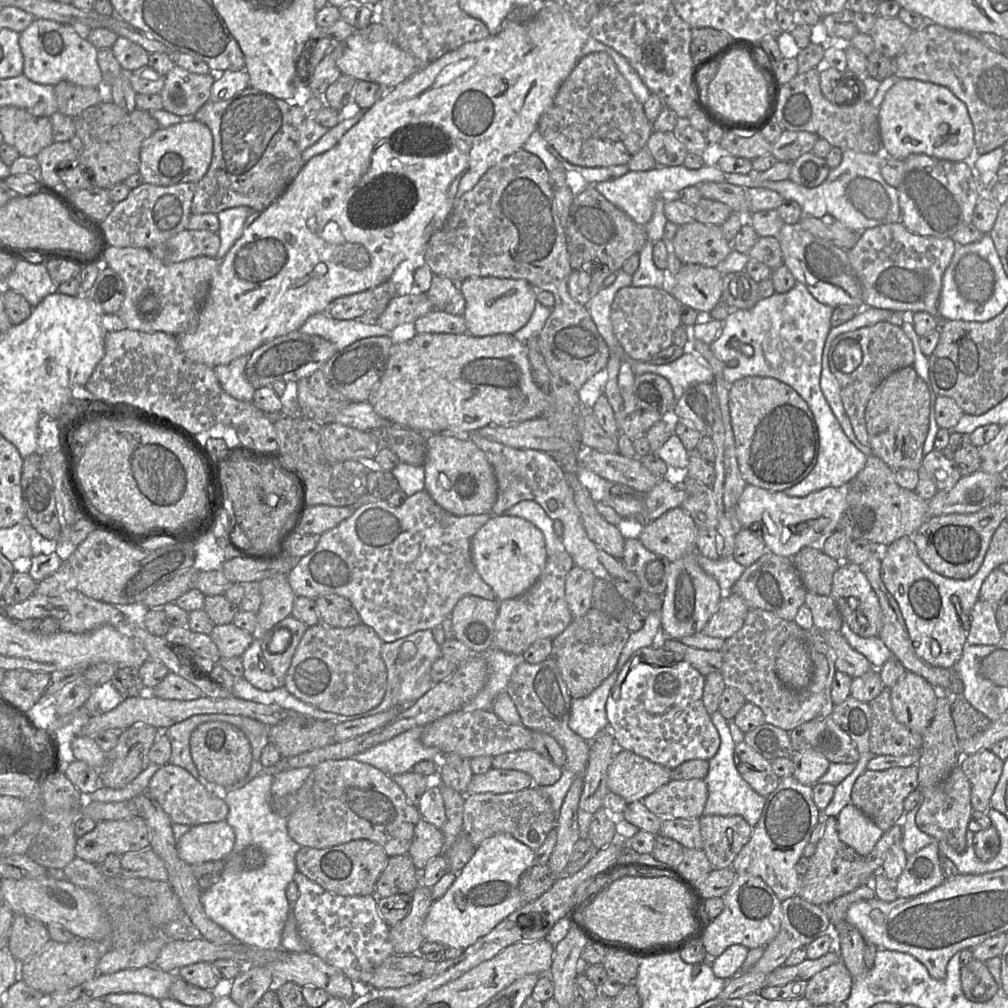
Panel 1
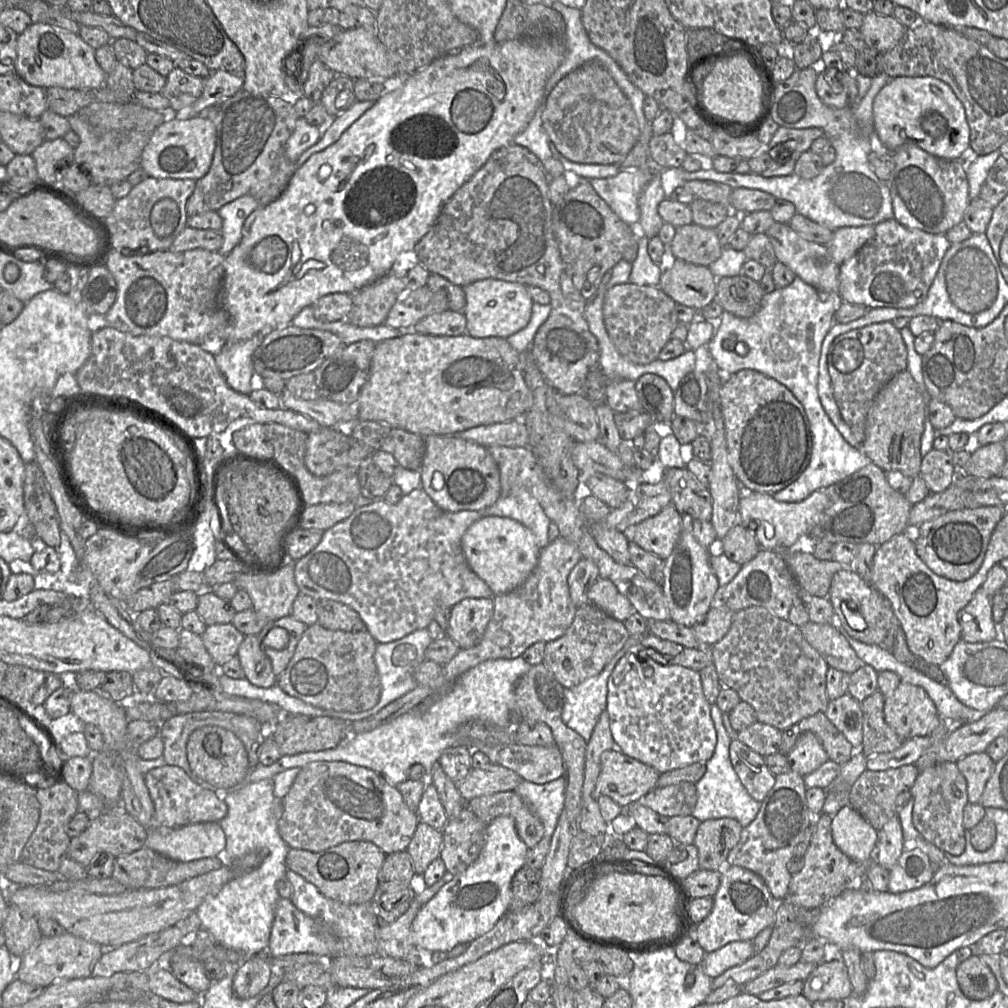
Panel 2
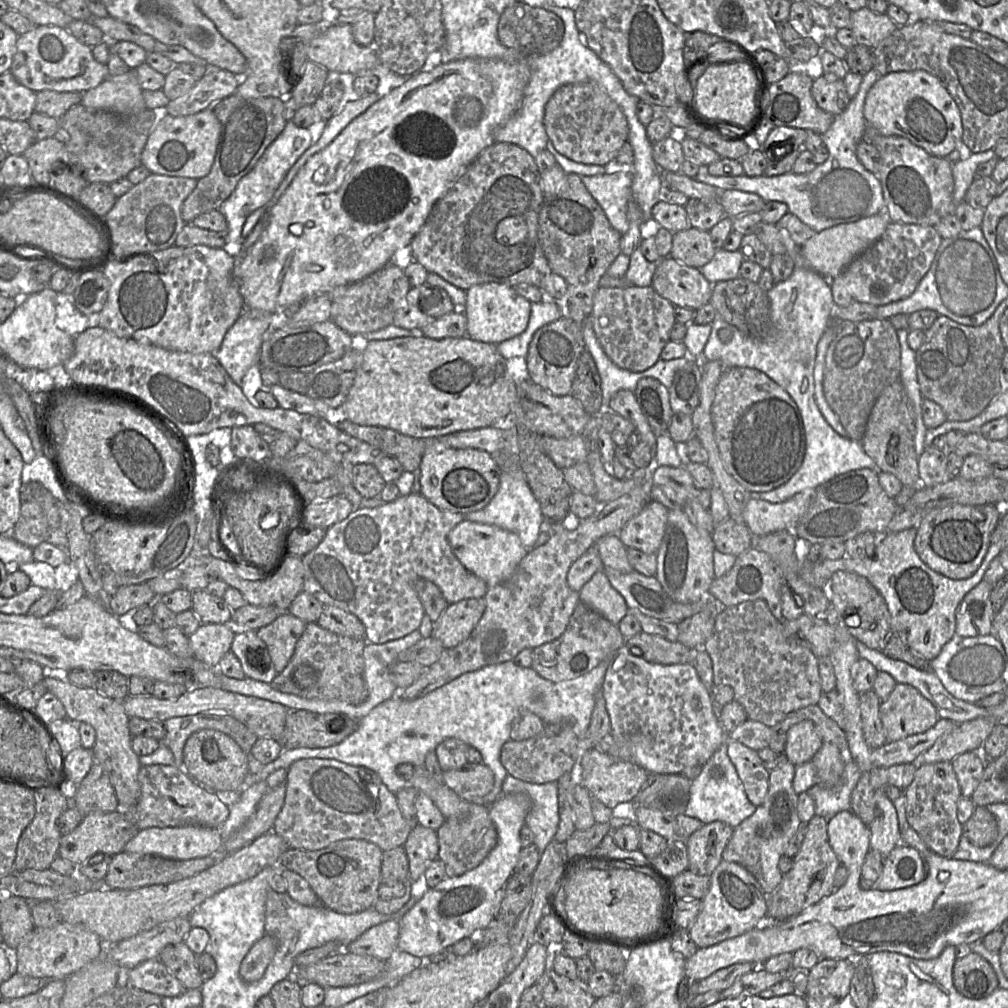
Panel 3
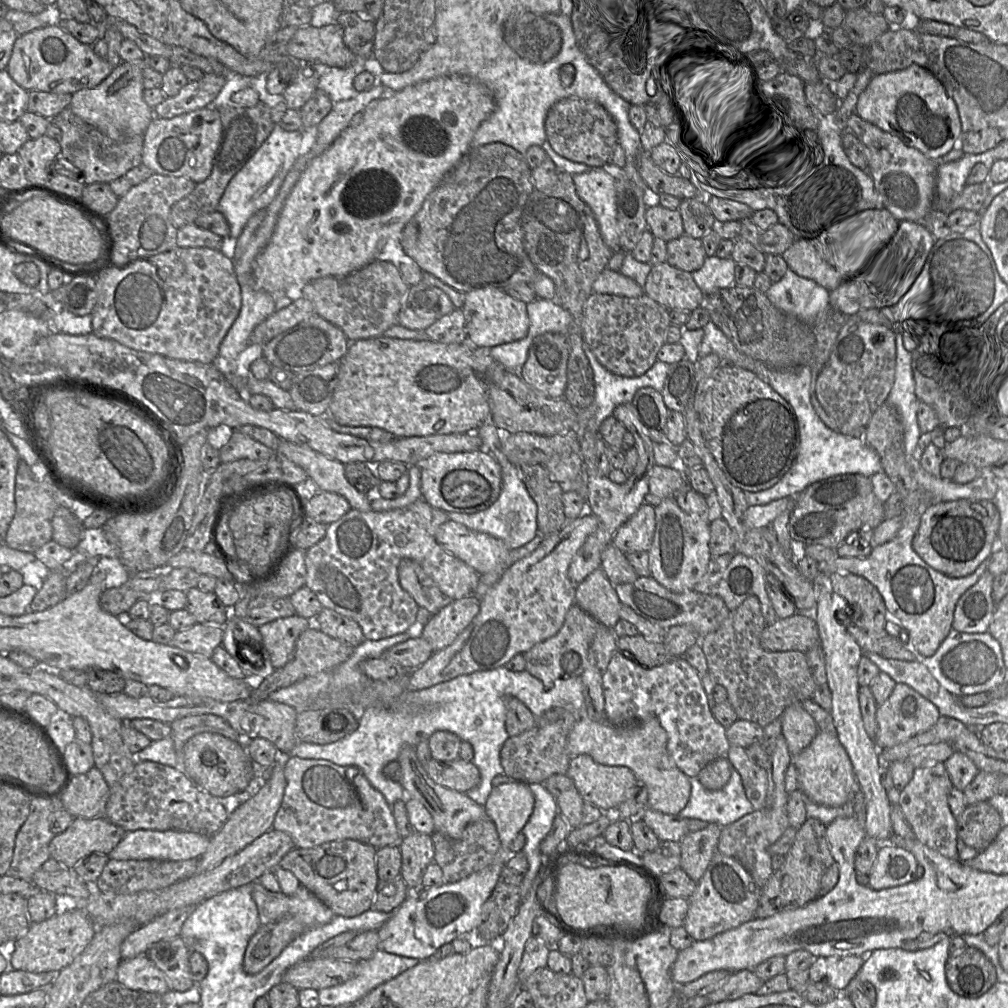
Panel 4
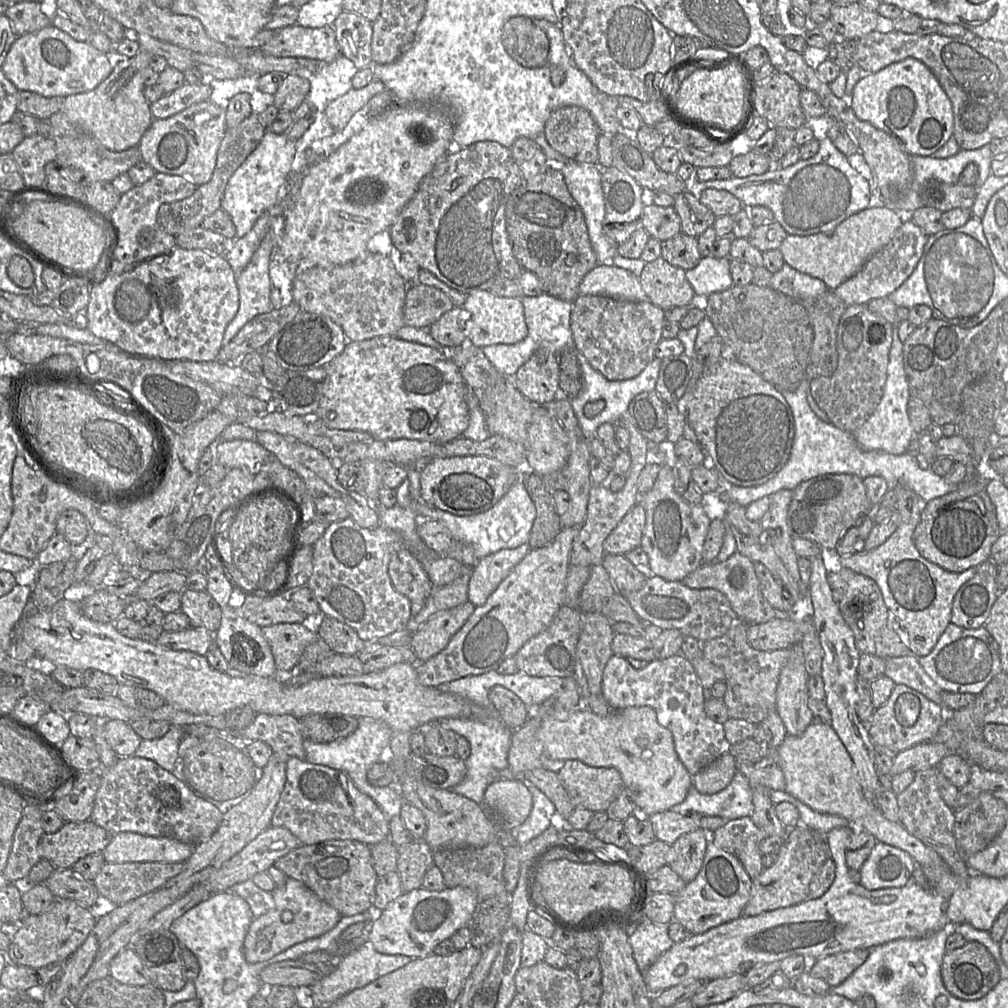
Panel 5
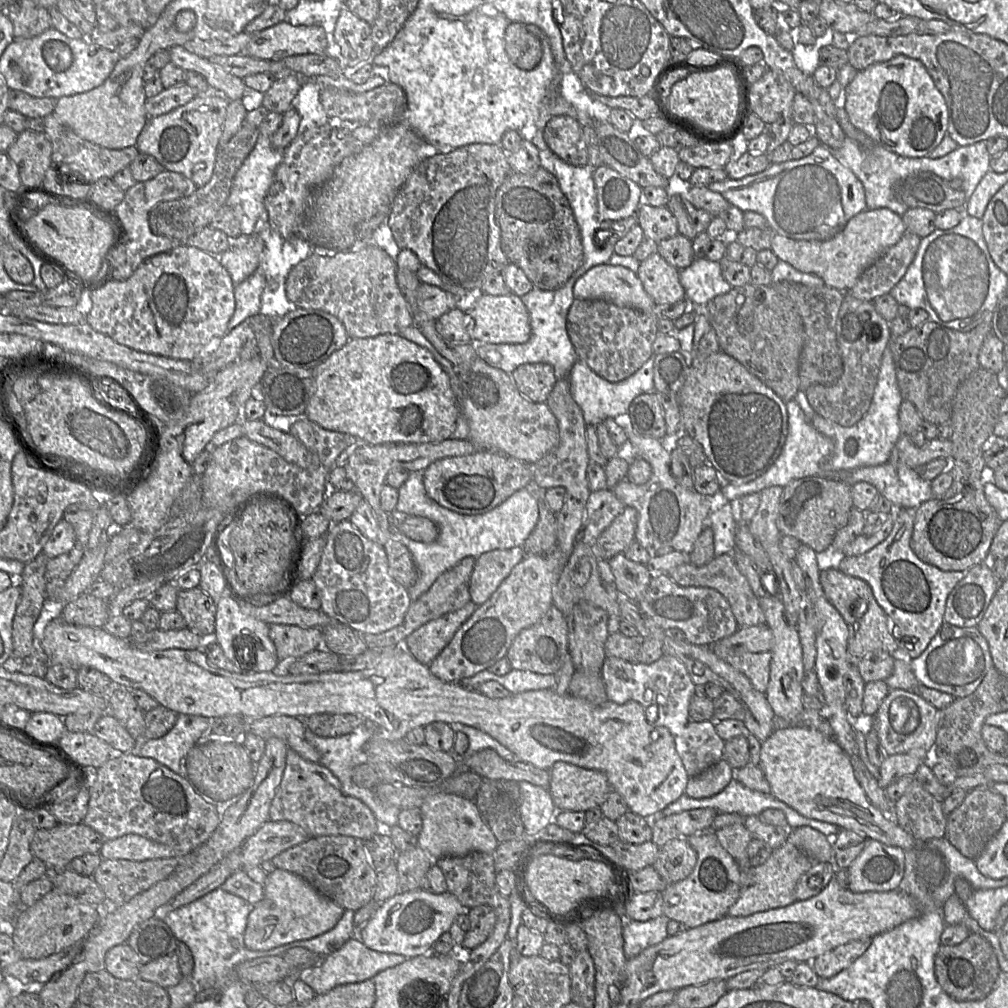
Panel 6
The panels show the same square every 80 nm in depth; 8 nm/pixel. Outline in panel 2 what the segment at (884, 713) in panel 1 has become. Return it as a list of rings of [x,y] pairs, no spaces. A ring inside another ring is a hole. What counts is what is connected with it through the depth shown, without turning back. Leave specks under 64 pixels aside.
[[[876,691],[860,702],[863,712],[863,740],[862,751],[866,757],[878,753],[892,752],[898,749],[906,739],[901,739],[894,730],[886,723],[884,718],[885,696]]]

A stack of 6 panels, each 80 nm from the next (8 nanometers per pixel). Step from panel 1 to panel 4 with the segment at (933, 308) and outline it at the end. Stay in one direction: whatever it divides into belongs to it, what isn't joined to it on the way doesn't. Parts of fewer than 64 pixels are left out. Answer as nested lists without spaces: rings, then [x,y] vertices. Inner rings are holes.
[[[898,221],[890,236],[838,285],[829,288],[830,306],[846,315],[870,304],[887,305],[908,290],[920,275],[935,239],[921,224]]]

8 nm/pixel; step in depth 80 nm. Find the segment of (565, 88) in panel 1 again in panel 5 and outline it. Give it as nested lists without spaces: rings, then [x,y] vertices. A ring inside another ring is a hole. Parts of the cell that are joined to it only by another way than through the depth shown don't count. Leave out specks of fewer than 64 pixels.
[[[578,106],[554,110],[544,127],[549,145],[578,163],[598,163],[599,134],[600,130],[590,112]]]

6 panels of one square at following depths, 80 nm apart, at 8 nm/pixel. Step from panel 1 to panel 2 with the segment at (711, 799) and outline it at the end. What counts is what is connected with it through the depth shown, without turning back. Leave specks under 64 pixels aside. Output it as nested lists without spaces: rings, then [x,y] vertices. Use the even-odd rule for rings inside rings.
[[[716,702],[711,706],[710,714],[716,729],[717,742],[712,757],[705,763],[705,774],[695,783],[698,798],[691,815],[701,822],[709,819],[733,818],[742,827],[746,827],[756,817],[760,802],[749,795],[730,761],[729,747],[731,739],[737,738],[738,732],[732,728],[728,714],[723,713]]]

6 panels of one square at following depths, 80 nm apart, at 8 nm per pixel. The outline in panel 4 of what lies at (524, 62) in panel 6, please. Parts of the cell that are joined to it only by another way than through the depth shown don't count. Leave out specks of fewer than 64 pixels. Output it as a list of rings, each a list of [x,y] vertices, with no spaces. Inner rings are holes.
[[[519,11],[516,13],[513,13],[511,15],[509,15],[505,21],[502,24],[502,32],[503,32],[503,39],[506,42],[506,44],[522,59],[530,62],[530,63],[535,63],[535,64],[539,64],[539,63],[547,63],[549,62],[551,59],[553,59],[561,50],[562,47],[562,32],[561,29],[554,24],[553,22],[545,19],[543,17],[542,14],[547,14],[547,13],[533,13],[533,12],[528,12],[528,11]]]

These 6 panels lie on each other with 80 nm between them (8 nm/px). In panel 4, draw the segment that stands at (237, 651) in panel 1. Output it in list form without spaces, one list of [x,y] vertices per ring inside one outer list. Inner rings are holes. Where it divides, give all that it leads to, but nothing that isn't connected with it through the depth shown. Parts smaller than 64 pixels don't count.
[[[196,623],[187,629],[177,631],[170,646],[211,659],[215,648],[221,646],[223,626]]]

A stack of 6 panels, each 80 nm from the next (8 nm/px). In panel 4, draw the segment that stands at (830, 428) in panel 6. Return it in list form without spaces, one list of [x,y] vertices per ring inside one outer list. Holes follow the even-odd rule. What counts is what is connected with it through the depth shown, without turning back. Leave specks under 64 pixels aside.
[[[893,330],[895,348],[895,376],[886,403],[893,406],[904,428],[904,447],[907,456],[914,454],[922,434],[917,420],[919,399],[915,394],[915,384],[910,371],[909,353],[902,344],[902,332]]]

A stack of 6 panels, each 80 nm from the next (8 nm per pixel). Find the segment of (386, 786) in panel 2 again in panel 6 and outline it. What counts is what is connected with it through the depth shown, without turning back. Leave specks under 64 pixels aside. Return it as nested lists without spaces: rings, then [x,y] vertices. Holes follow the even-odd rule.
[[[290,748],[287,749],[286,767],[281,783],[270,806],[269,819],[295,823],[304,829],[309,837],[343,835],[365,841],[382,829],[371,809],[359,799],[346,795],[342,791],[340,781],[329,769],[320,763],[305,760]]]

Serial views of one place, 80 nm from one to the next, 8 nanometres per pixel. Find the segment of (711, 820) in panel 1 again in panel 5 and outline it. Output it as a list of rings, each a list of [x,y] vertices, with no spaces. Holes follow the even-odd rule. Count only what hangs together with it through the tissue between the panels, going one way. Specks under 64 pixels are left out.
[[[695,830],[679,837],[668,853],[667,865],[686,883],[693,881],[703,864],[710,835],[702,830]]]

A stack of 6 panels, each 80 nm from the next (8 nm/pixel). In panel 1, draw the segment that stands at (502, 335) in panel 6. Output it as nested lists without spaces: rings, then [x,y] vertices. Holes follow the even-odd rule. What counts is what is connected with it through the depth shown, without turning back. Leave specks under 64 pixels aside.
[[[470,277],[458,287],[465,300],[466,332],[476,337],[513,335],[529,321],[537,302],[537,290],[524,279]]]

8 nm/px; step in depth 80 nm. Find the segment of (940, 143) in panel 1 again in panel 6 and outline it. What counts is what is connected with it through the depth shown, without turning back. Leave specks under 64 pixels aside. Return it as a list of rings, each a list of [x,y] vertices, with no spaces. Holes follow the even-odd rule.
[[[898,55],[886,62],[858,71],[845,88],[845,111],[851,123],[875,143],[904,157],[924,157],[932,152],[947,135],[948,109],[926,67],[919,60]]]

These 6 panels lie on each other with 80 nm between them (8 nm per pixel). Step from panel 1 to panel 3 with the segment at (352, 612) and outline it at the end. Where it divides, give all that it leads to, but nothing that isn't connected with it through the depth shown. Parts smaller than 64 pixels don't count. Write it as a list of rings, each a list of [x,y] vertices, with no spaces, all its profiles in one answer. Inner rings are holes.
[[[323,605],[316,623],[337,635],[357,640],[365,639],[365,627],[360,619],[335,606]]]

